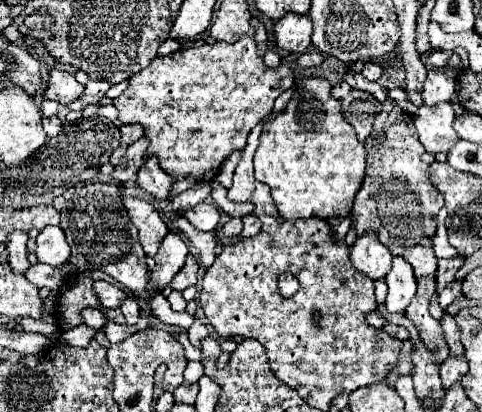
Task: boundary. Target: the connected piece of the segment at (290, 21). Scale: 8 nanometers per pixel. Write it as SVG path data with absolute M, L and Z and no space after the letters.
M286 14L274 24L276 42L280 48L288 52L306 52L310 46L312 36L312 22L308 16L300 14Z

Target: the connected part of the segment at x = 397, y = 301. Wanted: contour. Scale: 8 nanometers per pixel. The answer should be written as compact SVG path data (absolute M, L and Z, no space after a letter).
M394 256L390 274L386 274L386 284L388 284L388 296L386 296L388 312L402 314L410 304L412 296L416 294L416 278L412 266L404 258Z

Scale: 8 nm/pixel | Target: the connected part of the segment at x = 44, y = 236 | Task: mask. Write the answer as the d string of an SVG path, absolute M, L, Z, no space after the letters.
M60 226L42 228L36 238L36 244L38 244L38 248L36 248L38 262L50 264L50 266L60 266L60 264L68 262L68 258L70 258L70 246L68 246Z

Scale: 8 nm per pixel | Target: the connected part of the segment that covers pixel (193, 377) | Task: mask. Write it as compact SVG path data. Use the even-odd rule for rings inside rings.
M188 362L186 372L184 372L184 380L186 382L198 382L204 376L204 366L200 362Z

